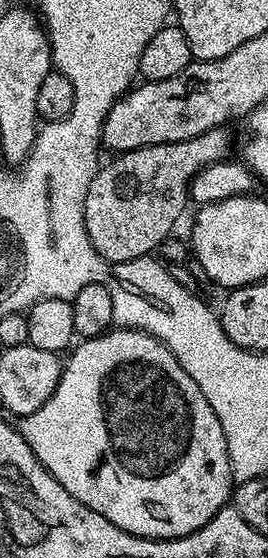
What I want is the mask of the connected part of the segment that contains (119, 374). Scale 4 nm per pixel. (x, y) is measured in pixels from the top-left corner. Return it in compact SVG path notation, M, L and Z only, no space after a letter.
M117 327L105 332L103 336L81 339L71 349L70 355L72 357L69 360L63 361L60 381L54 394L50 394L48 401L37 412L27 413L21 419L24 421L18 424L18 431L38 458L38 462L42 462L44 469L69 494L78 498L82 506L90 506L90 510L102 514L102 518L114 522L114 526L135 536L144 536L147 540L176 540L206 526L206 522L210 522L210 518L214 518L214 514L221 512L229 503L234 492L234 481L230 470L230 454L226 450L226 438L222 434L222 422L218 422L218 414L210 410L210 402L206 402L194 378L190 378L190 374L182 370L174 354L170 354L170 350L161 340L155 340L145 332L136 332L133 328Z

